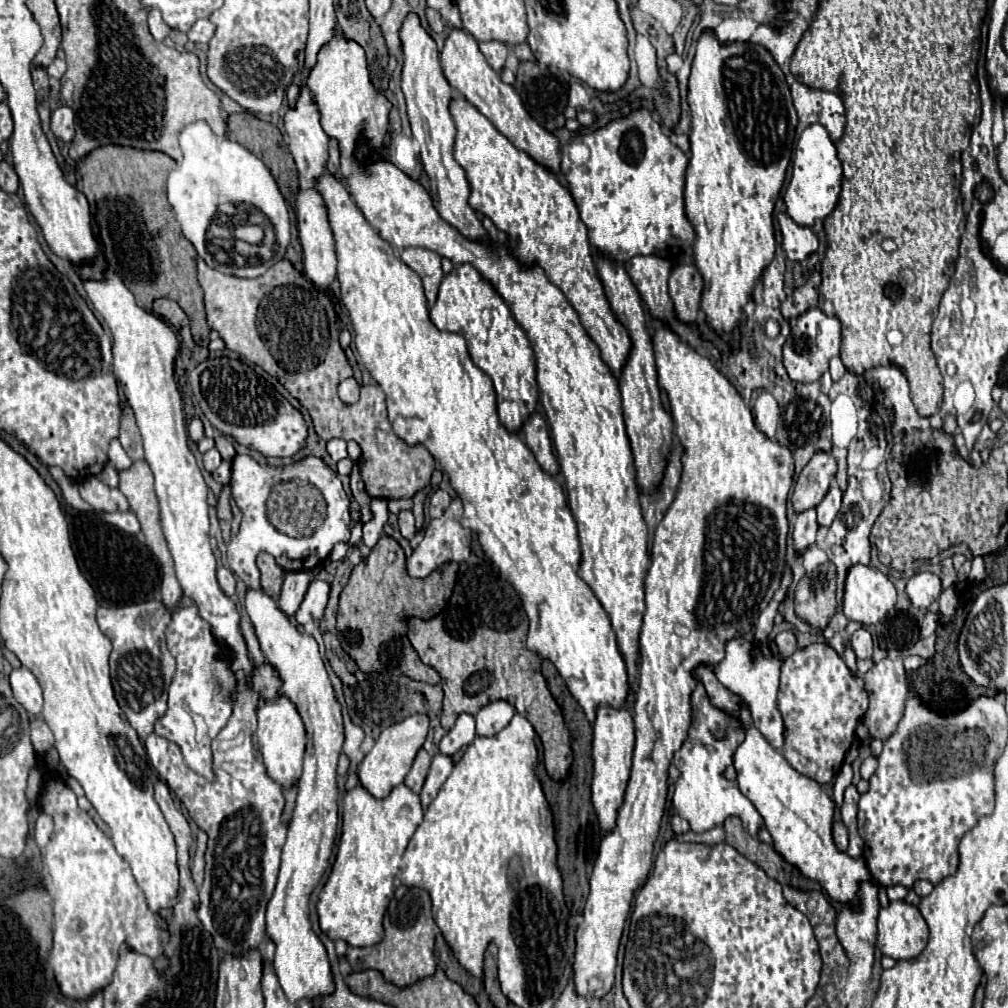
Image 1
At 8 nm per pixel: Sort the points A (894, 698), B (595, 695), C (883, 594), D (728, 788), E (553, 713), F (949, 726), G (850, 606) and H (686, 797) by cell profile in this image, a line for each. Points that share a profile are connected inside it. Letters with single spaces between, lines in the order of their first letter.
A
B
C G
D H
E
F

